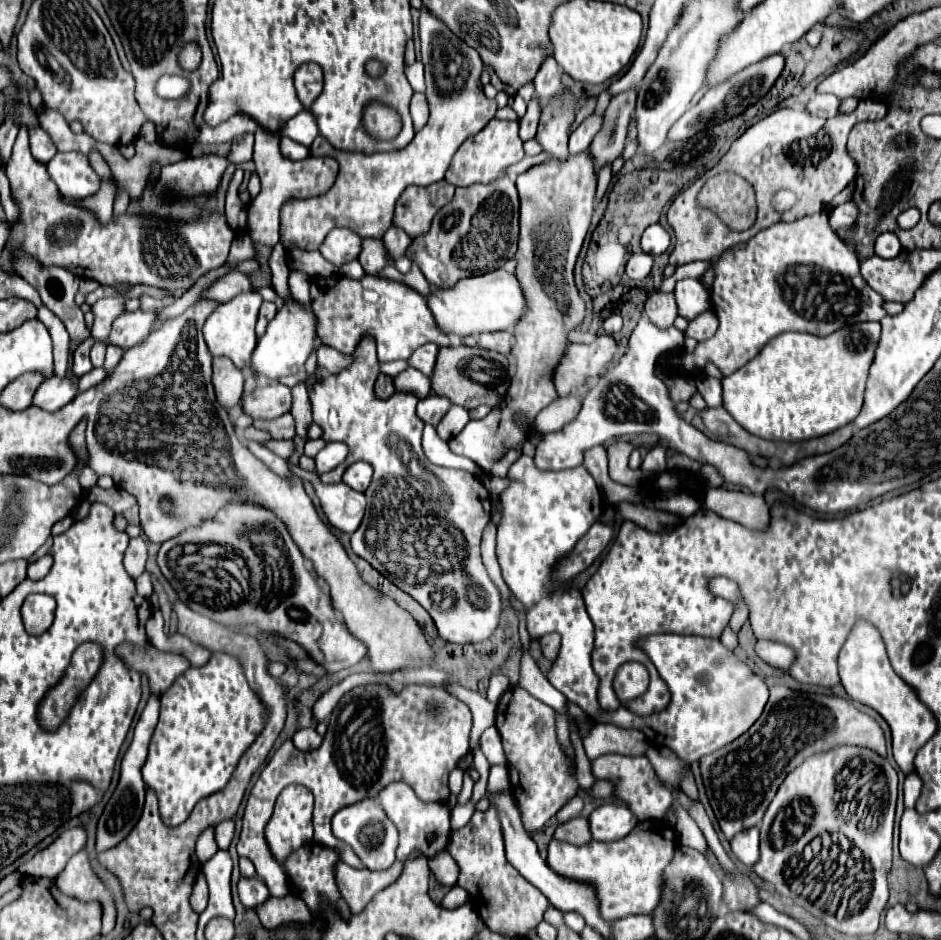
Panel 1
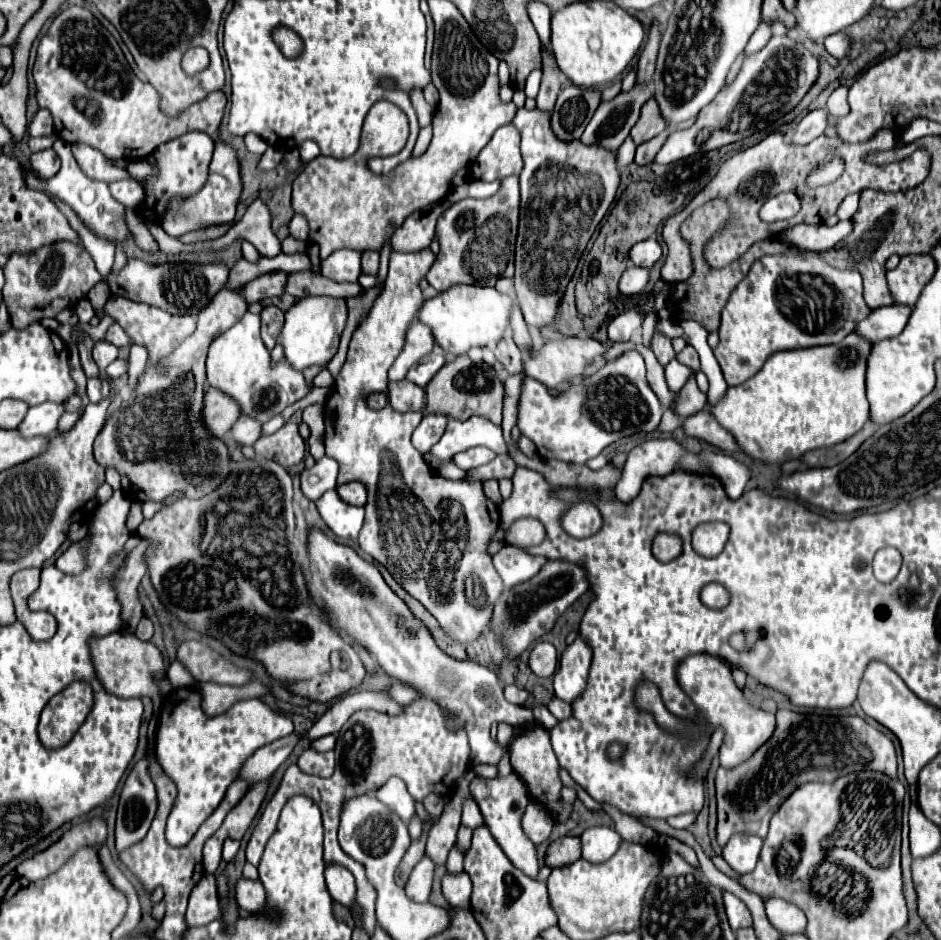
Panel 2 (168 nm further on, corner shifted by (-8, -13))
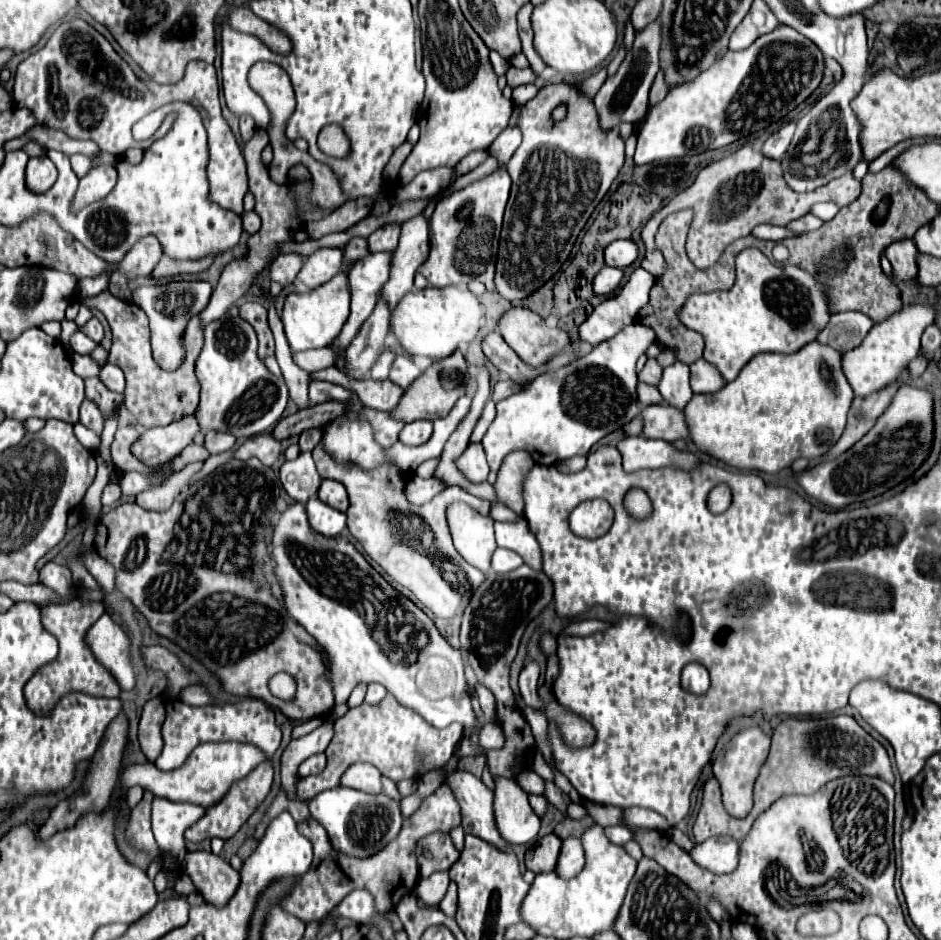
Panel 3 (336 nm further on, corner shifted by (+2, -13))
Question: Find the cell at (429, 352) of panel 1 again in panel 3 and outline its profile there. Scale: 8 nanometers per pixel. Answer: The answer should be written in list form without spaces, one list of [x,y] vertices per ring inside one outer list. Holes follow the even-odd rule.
[[[397,355],[395,363],[391,365],[391,373],[389,379],[399,385],[399,387],[409,387],[417,377],[421,375],[421,371],[417,369],[417,365],[413,363],[413,359],[409,355]]]

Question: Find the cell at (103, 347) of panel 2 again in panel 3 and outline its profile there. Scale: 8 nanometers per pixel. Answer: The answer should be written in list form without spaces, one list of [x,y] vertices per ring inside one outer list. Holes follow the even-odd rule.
[[[75,331],[75,335],[71,335],[69,343],[71,343],[71,347],[75,349],[75,353],[81,353],[81,355],[91,353],[91,351],[95,349],[95,345],[97,345],[93,339],[89,339],[89,337],[87,337],[85,333],[81,333],[81,331]]]

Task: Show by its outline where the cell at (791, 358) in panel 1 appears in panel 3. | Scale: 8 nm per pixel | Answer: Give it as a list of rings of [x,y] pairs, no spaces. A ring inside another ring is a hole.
[[[817,341],[805,345],[797,353],[759,353],[755,355],[739,375],[717,393],[693,395],[683,409],[689,427],[689,439],[699,451],[737,469],[779,473],[799,457],[817,459],[823,457],[841,437],[847,411],[853,399],[853,389],[841,371],[841,353],[825,347]]]

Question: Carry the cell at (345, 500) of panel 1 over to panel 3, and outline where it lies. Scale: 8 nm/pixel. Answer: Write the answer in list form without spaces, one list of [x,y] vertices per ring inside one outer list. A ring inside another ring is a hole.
[[[311,497],[305,505],[309,515],[309,525],[313,531],[325,535],[325,537],[337,537],[345,527],[345,513],[325,505],[317,497]]]

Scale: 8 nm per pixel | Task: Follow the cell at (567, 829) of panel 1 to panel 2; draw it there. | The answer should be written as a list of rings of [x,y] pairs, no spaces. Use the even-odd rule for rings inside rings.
[[[563,837],[563,839],[553,841],[545,855],[545,863],[549,867],[563,867],[577,859],[581,859],[581,839],[579,837]]]

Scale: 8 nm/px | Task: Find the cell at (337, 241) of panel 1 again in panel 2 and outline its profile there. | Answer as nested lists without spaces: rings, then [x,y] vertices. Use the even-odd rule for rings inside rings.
[[[339,249],[321,263],[321,273],[331,281],[357,281],[361,275],[361,253]]]

